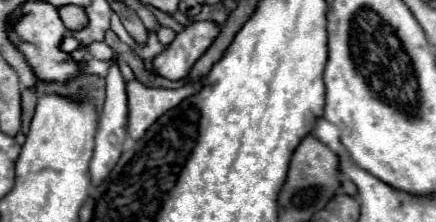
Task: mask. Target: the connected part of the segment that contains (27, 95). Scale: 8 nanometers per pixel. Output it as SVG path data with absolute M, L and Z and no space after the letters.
M24 90L22 92L22 132L26 134L28 128L30 128L30 120L34 116L34 108L36 108L36 102L38 102L38 96L36 92L32 90Z

